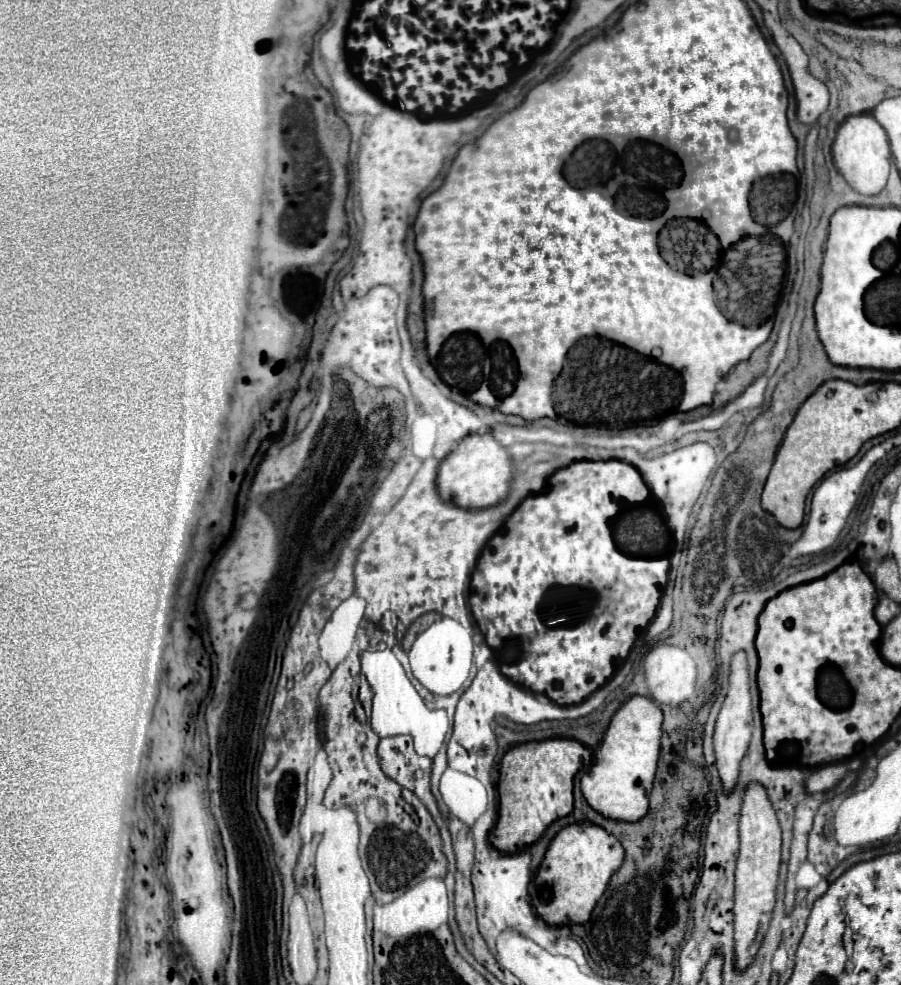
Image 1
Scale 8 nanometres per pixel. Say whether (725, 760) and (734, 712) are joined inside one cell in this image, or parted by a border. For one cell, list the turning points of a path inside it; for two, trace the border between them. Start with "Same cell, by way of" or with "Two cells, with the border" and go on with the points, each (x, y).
Same cell, by way of (731, 735)

